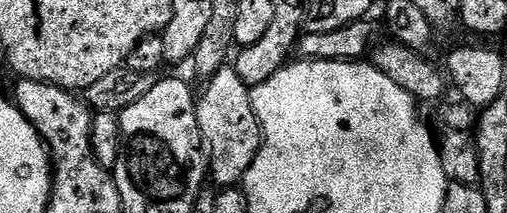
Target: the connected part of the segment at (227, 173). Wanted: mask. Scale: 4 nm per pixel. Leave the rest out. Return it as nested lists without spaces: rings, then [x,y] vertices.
[[[233,65],[219,68],[204,87],[205,92],[200,93],[196,104],[201,146],[207,156],[207,175],[217,189],[233,189],[244,180],[261,148],[261,126],[255,117],[253,97]]]

